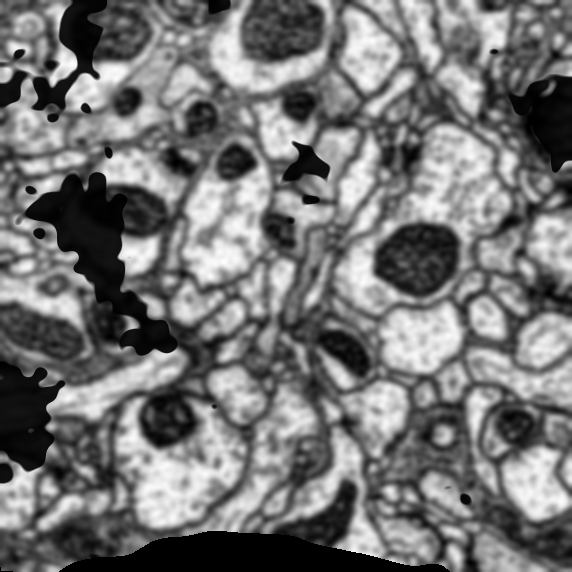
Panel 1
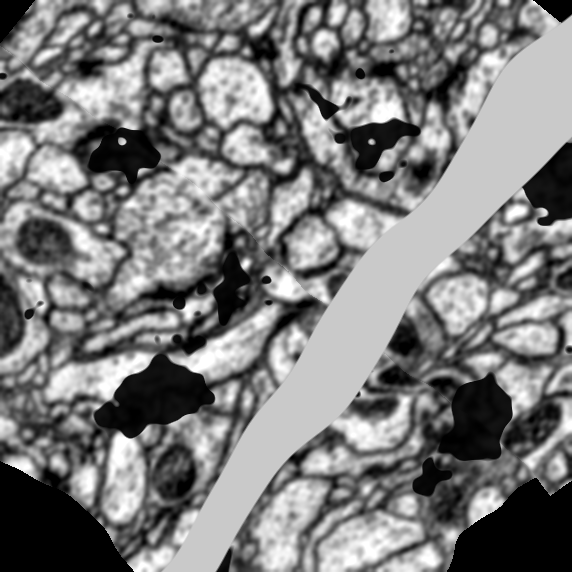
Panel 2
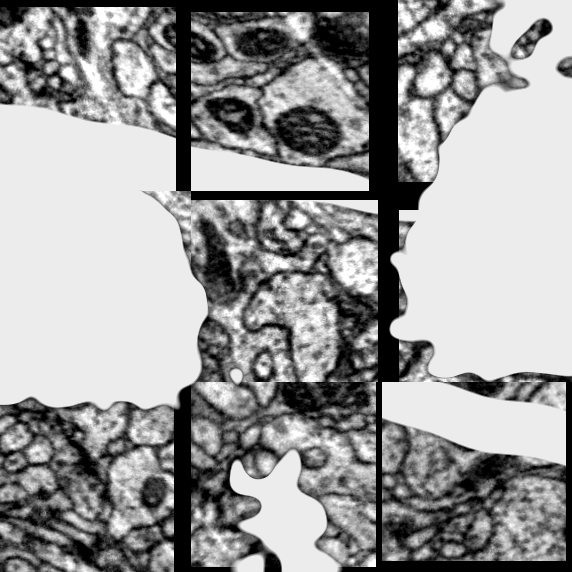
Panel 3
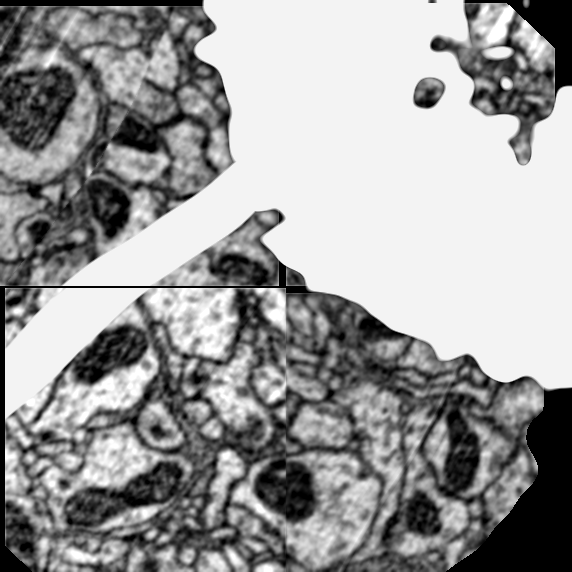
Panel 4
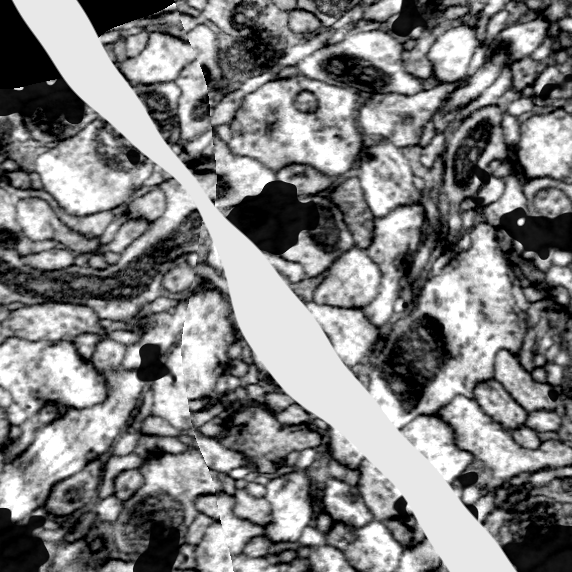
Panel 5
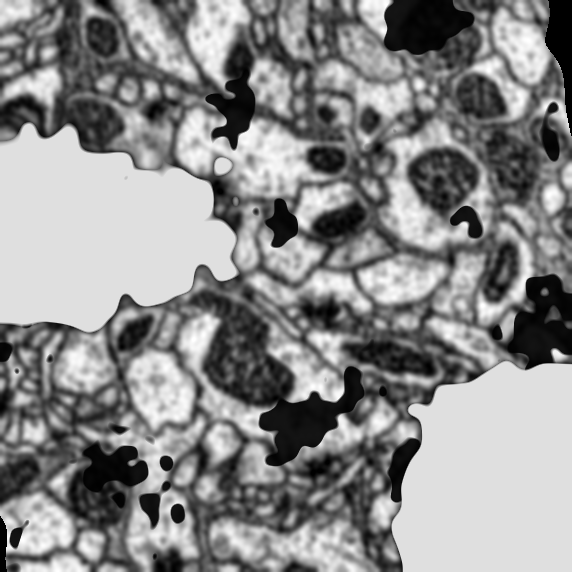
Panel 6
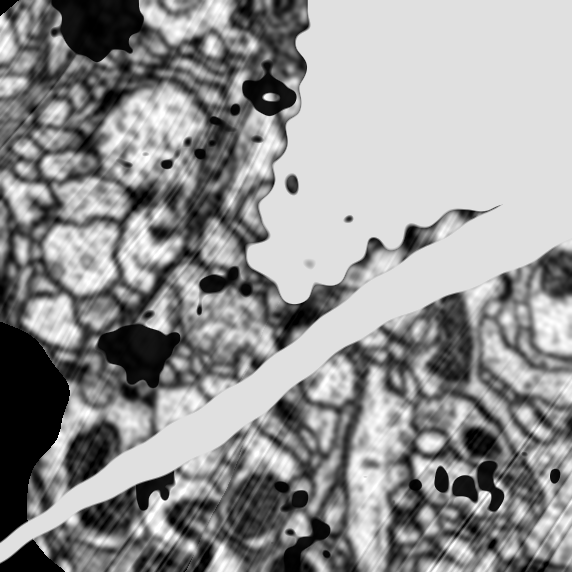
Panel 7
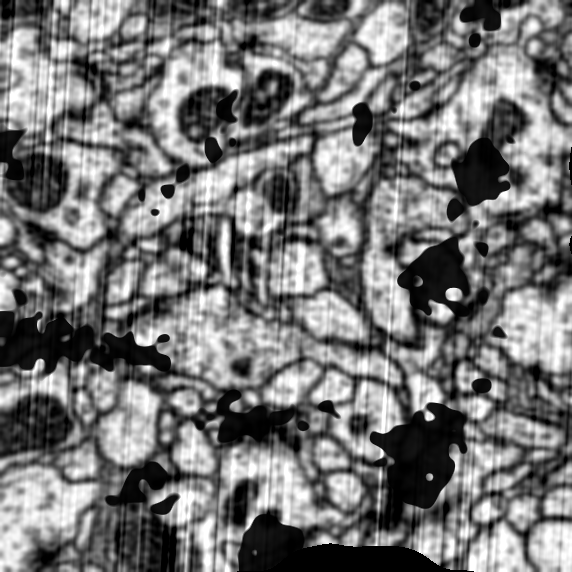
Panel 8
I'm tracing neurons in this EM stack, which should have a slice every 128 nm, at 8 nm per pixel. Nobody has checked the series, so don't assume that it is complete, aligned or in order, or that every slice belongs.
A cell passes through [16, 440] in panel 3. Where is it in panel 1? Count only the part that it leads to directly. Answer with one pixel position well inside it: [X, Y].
[494, 255]

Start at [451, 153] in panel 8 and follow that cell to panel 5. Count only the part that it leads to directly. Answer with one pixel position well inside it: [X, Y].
[447, 342]

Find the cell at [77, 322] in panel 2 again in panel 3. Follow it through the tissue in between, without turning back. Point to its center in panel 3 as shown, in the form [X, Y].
[462, 59]

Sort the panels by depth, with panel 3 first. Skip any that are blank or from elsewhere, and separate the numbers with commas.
3, 8, 2, 7, 5, 6, 4, 1

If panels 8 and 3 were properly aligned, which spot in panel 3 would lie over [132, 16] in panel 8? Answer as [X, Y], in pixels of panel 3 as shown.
[196, 402]

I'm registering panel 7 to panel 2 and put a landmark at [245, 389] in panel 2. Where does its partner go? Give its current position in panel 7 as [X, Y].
[420, 353]

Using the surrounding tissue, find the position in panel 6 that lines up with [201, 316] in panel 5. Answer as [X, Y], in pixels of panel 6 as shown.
[265, 155]

